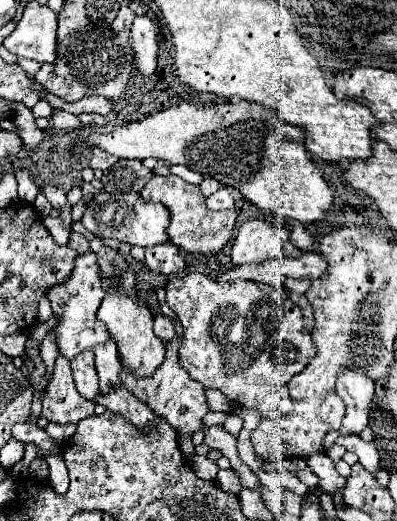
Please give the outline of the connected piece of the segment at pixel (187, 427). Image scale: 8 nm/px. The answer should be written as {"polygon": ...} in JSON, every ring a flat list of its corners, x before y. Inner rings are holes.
{"polygon":[[183,334,175,336,167,342,165,346,165,360,163,364,155,370,155,374,145,376,145,386,141,384,141,378,135,376,129,368,123,368,123,384,129,392,133,392,141,402,145,402,155,414,163,416,177,432,181,434,195,434,199,432,201,424,203,424,203,416,209,412,207,400,205,400,205,390,199,382,191,380,187,376,187,372,183,370,183,366,179,364,179,346,183,342]]}

